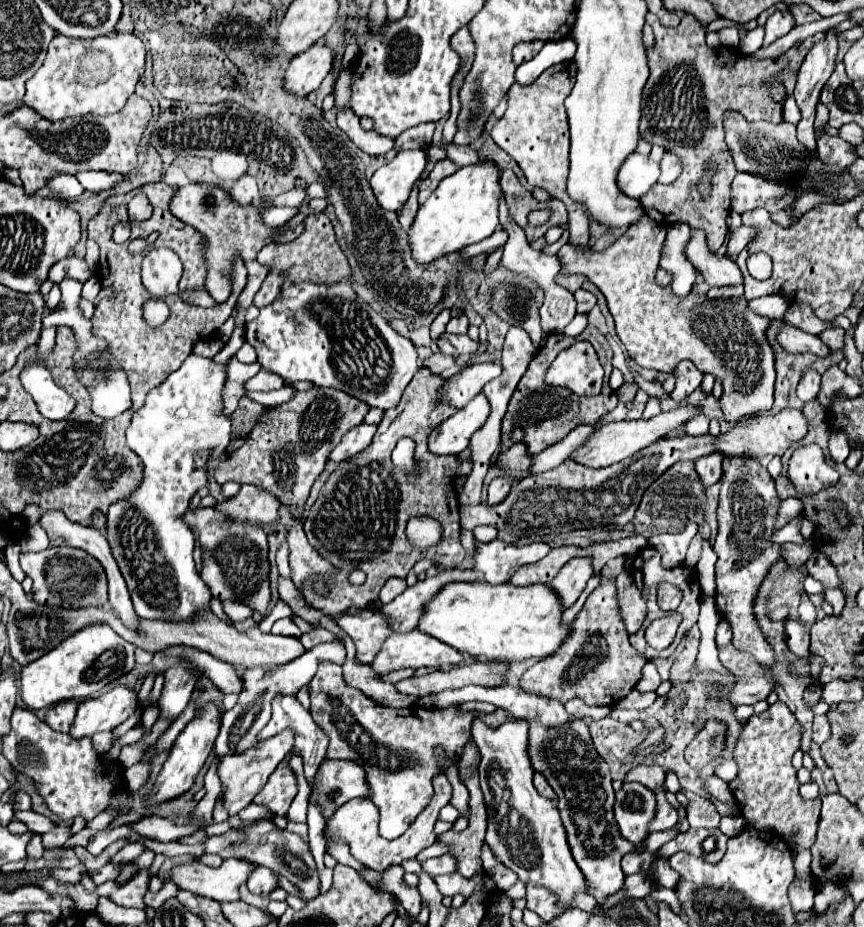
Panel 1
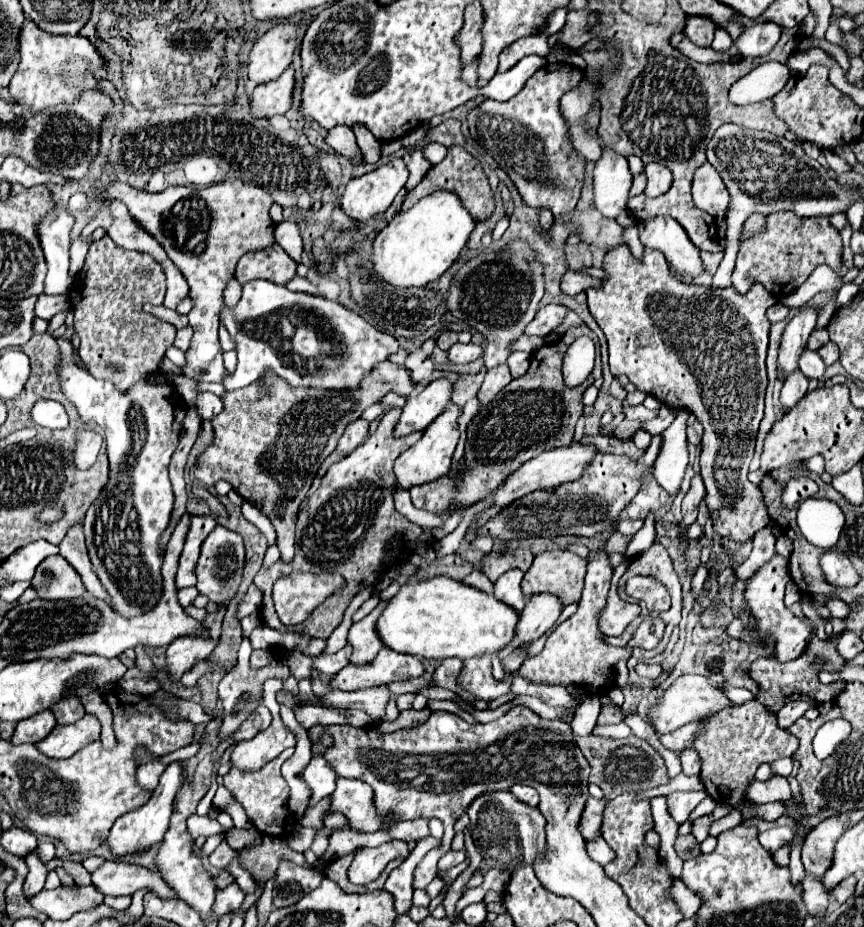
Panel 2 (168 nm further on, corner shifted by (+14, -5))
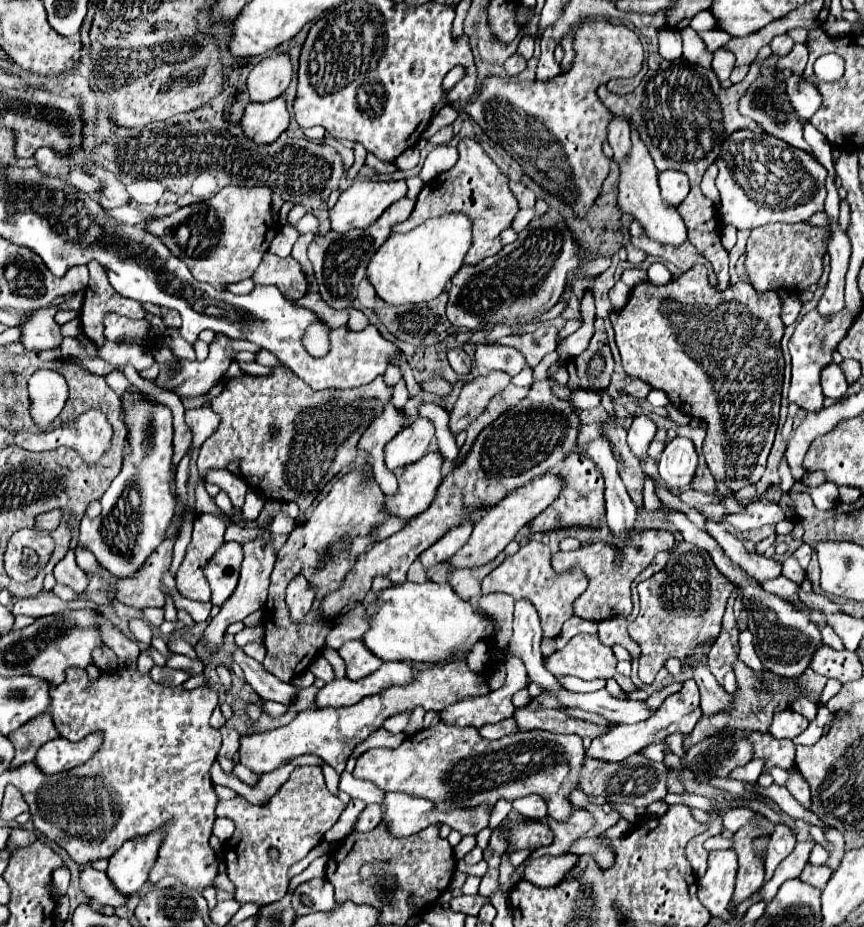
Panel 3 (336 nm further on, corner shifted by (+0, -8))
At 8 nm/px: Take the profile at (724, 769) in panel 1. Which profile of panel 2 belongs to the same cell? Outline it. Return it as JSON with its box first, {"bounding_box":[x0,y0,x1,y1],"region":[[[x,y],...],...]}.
{"bounding_box":[678,748,700,776],"region":[[[686,748],[678,754],[680,758],[680,764],[682,764],[682,772],[686,776],[698,776],[700,774],[700,758],[696,754],[694,748]]]}

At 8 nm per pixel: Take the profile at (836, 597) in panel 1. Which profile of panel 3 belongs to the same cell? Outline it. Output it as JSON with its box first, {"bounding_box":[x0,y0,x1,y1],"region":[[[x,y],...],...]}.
{"bounding_box":[822,625,844,651],"region":[[[824,625],[824,627],[822,627],[822,641],[824,641],[826,645],[830,645],[832,649],[836,649],[836,651],[842,651],[842,649],[844,649],[842,639],[836,635],[836,631],[834,631],[830,625]]]}

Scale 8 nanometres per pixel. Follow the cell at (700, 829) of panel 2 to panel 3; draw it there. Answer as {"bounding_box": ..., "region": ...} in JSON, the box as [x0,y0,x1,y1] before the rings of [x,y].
{"bounding_box":[704,835,730,851],"region":[[[714,835],[714,837],[704,841],[704,847],[708,851],[712,851],[712,849],[730,849],[730,839],[724,839],[722,835]]]}

